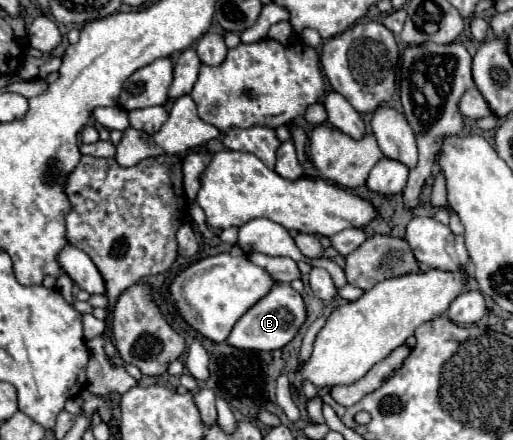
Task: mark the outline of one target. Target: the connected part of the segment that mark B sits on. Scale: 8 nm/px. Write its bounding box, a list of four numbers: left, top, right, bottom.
[226,283,306,351]

